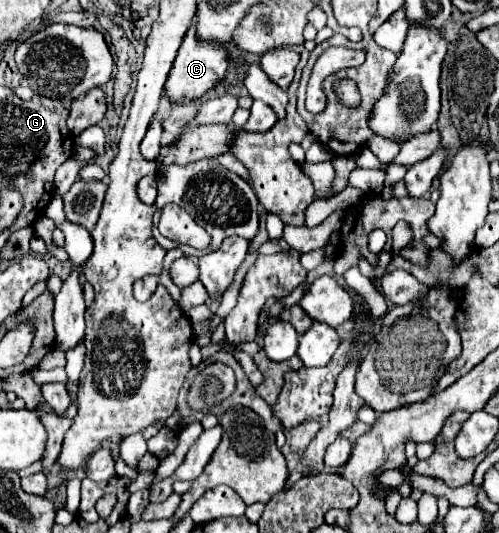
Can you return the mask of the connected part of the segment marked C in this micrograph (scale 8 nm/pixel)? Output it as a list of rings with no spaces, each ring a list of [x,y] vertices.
[[[190,27],[182,39],[182,45],[178,49],[178,55],[174,59],[174,65],[168,73],[166,81],[166,93],[168,99],[182,101],[182,103],[192,103],[200,99],[206,91],[216,87],[228,69],[228,53],[224,47],[220,47],[216,41],[204,41],[196,35],[196,27]]]

